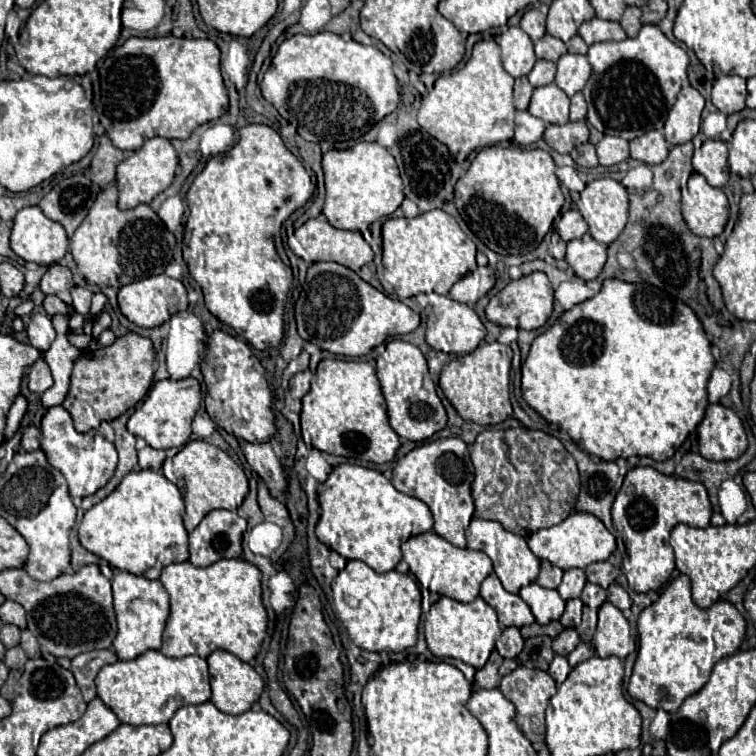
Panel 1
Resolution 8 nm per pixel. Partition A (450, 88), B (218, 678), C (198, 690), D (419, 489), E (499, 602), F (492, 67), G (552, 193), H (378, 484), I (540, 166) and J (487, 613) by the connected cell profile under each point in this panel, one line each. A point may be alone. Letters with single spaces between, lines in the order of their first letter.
A F
B
C
D
E
G I
H
J

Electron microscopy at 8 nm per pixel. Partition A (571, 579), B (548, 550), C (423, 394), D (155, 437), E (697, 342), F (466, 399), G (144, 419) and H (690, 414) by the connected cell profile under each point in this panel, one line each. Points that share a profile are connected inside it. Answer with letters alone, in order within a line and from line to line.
A
B
C
D G
E H
F

